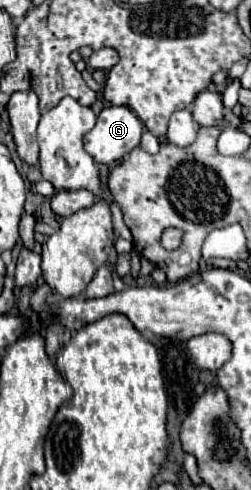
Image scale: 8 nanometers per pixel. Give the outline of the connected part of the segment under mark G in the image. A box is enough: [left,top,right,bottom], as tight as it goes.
[84,106,142,164]

